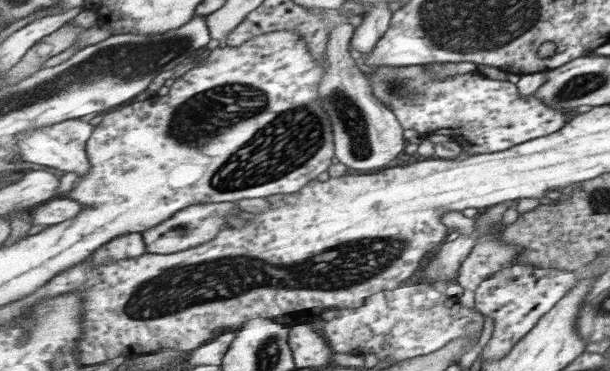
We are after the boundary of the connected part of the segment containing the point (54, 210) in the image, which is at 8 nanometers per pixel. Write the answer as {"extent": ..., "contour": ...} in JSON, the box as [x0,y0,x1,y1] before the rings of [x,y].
{"extent":[31,196,83,224],"contour":[[[55,196],[31,210],[31,224],[61,224],[83,212],[83,203],[68,196]]]}

